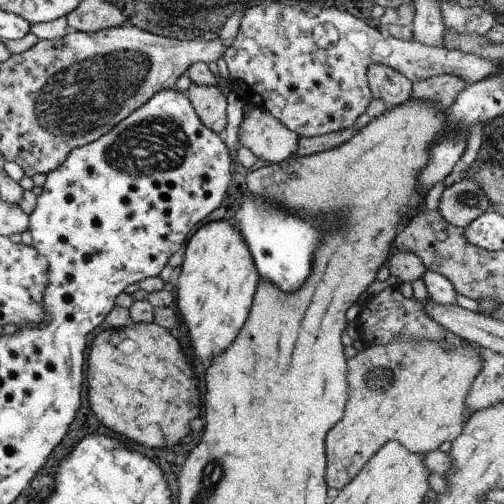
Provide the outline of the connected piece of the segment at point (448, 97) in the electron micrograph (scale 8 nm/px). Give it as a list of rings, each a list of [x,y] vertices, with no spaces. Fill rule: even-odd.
[[[442,74],[413,83],[412,100],[424,100],[438,106],[438,110],[447,110],[458,98],[458,94],[466,88],[466,80],[454,74]]]

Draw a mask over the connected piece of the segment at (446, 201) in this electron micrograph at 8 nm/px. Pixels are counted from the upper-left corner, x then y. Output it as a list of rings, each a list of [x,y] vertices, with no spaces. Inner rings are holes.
[[[462,180],[444,189],[437,211],[444,220],[464,229],[488,208],[490,200],[484,190],[474,180]]]

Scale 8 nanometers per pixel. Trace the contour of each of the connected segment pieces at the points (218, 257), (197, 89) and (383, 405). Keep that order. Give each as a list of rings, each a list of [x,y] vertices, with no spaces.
[[[224,218],[206,223],[187,240],[180,270],[174,291],[180,322],[190,336],[194,354],[210,363],[244,326],[260,276],[242,234]]]
[[[192,83],[186,91],[186,95],[202,124],[219,135],[228,124],[226,95],[222,90],[218,86]]]
[[[400,338],[388,342],[388,344],[376,345],[367,347],[366,350],[358,351],[356,356],[347,360],[348,362],[348,402],[346,402],[346,408],[344,409],[344,416],[340,419],[340,422],[333,426],[328,431],[328,436],[326,436],[326,458],[328,458],[328,470],[326,470],[326,482],[327,486],[334,488],[334,490],[341,491],[347,484],[350,484],[350,481],[358,476],[358,473],[368,464],[368,460],[376,454],[377,450],[380,450],[384,443],[390,442],[390,440],[398,440],[400,444],[404,444],[406,450],[414,452],[414,454],[425,454],[427,452],[438,449],[440,444],[443,442],[452,442],[456,440],[464,426],[468,422],[468,419],[471,416],[466,416],[466,396],[476,380],[476,376],[480,374],[482,370],[482,358],[480,354],[476,352],[476,345],[468,346],[458,346],[458,348],[450,348],[450,350],[444,350],[440,348],[438,342],[432,342],[432,340],[410,340],[410,342],[404,342]]]

